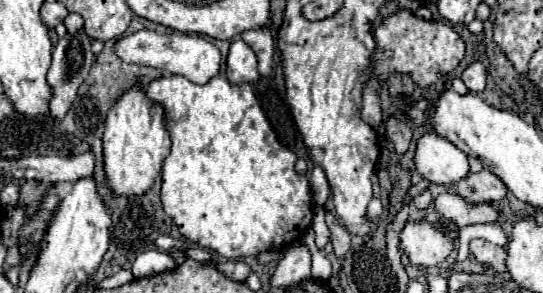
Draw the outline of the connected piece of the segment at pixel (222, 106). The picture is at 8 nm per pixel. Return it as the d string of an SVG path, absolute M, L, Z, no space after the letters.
M162 76L158 80L152 80L148 84L148 90L146 90L146 96L160 104L164 108L164 124L166 124L166 130L170 132L170 138L172 138L170 153L166 157L162 167L162 194L160 194L160 200L162 200L162 208L164 212L174 220L174 224L178 226L180 234L184 238L188 238L190 242L202 246L202 248L208 248L212 252L218 252L220 256L224 258L244 258L244 256L256 256L260 250L264 248L280 248L280 244L284 242L290 242L298 236L302 236L306 232L306 228L312 224L312 194L310 194L310 182L308 182L308 176L306 174L298 174L294 164L296 164L296 154L290 152L286 146L282 146L274 134L274 130L270 128L262 108L260 108L260 102L252 90L250 84L240 84L240 86L234 86L234 84L228 84L228 80L224 76L214 76L210 78L206 84L194 84L190 82L188 78L184 76Z

